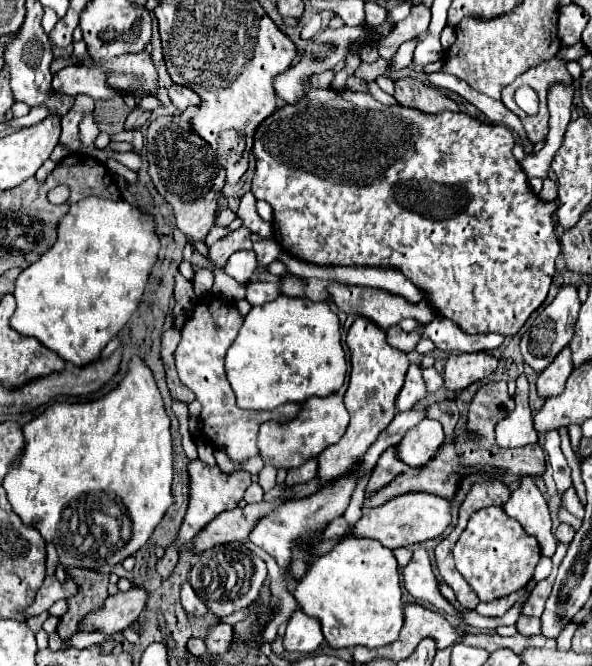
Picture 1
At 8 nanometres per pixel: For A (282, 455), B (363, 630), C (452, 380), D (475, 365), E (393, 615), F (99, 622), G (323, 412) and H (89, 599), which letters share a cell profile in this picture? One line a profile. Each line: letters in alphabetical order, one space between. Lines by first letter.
A G
B E
C D
F
H

